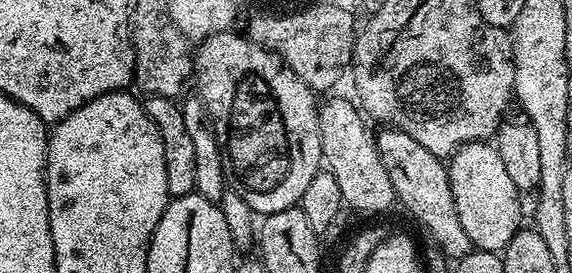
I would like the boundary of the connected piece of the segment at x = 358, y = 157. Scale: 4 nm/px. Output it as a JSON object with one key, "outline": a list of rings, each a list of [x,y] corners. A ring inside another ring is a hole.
{"outline":[[[329,99],[326,103],[324,100],[317,108],[321,158],[324,166],[335,177],[341,202],[346,208],[385,211],[395,203],[391,177],[387,177],[387,169],[383,169],[383,161],[377,152],[374,128],[368,127],[370,124],[360,106],[350,99]]]}

